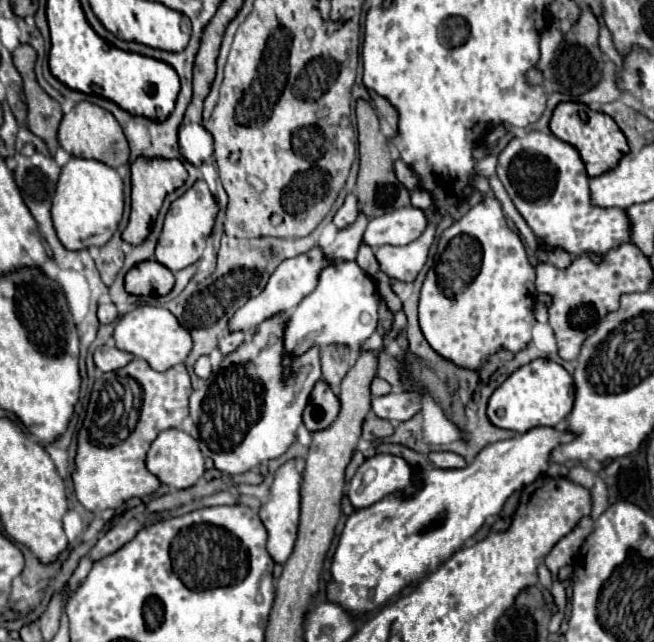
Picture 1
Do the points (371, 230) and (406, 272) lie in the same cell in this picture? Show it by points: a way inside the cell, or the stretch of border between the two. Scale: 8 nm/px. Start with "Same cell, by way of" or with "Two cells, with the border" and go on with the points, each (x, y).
Two cells, with the border (375, 248), (384, 245), (408, 245), (408, 243), (415, 241), (424, 233), (431, 220)

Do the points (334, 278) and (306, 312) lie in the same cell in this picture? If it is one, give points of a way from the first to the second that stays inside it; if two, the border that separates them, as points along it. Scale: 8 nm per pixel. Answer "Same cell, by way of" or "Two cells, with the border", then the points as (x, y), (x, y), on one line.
Same cell, by way of (323, 297)

